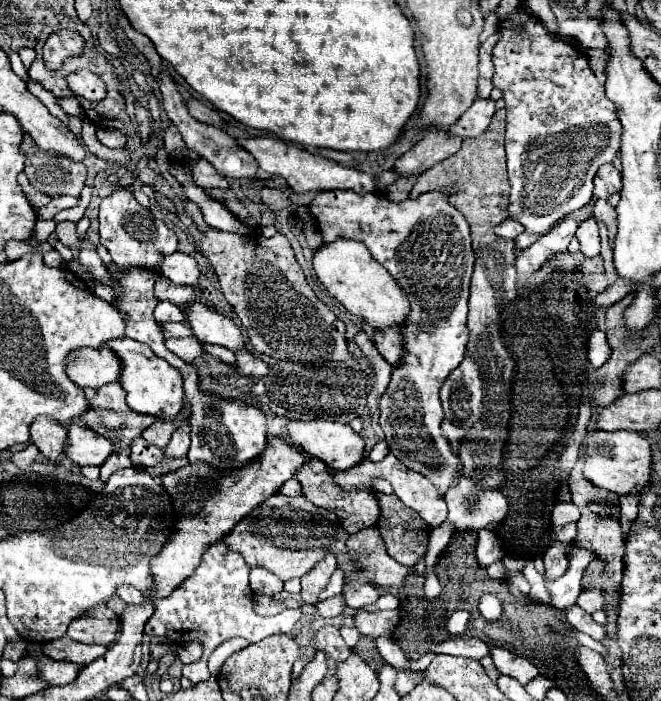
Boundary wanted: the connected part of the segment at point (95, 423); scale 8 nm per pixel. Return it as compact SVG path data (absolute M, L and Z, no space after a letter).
M120 382L114 384L106 384L102 388L98 388L96 396L90 400L90 410L82 416L84 424L92 430L96 430L102 436L110 436L116 444L114 454L104 462L104 466L100 468L100 480L106 482L106 478L110 478L110 474L114 474L120 468L130 468L130 444L136 436L140 436L152 422L156 422L156 418L146 418L146 414L134 414L128 404L126 404L126 394L124 388L120 386Z

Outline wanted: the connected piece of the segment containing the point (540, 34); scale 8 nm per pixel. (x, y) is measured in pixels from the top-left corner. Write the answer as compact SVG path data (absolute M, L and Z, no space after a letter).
M516 10L512 12L504 22L500 22L498 26L498 44L494 46L494 66L496 66L496 72L494 72L494 86L502 90L502 98L506 102L506 156L508 156L508 182L512 186L510 190L510 206L508 206L508 216L514 218L516 222L520 222L526 232L532 232L532 234L546 234L546 230L550 230L550 226L560 220L564 214L572 212L572 210L578 210L582 208L584 204L590 202L592 198L592 178L596 174L596 170L606 164L606 162L612 162L614 156L618 154L620 150L620 136L622 136L622 126L620 126L620 120L616 116L616 106L612 100L606 98L604 94L604 86L598 82L598 78L594 76L590 64L588 64L588 58L584 54L578 54L578 50L566 42L560 42L560 40L552 40L548 36L548 32L544 30L544 26L540 22L536 22L536 16L532 16L530 12L526 10Z

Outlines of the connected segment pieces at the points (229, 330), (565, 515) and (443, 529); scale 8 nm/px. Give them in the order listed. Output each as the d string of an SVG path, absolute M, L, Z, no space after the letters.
M194 302L186 310L186 320L188 320L194 336L202 344L224 346L224 348L228 348L232 352L246 350L246 342L242 338L240 328L230 318L210 310L206 304Z
M558 502L552 510L552 524L554 526L566 526L570 522L578 522L580 512L574 502Z
M444 522L442 526L434 528L430 532L430 546L428 546L428 552L426 552L424 560L430 562L430 564L436 564L436 558L446 548L446 544L448 544L448 540L450 540L452 534L454 534L454 528L450 526L450 522Z

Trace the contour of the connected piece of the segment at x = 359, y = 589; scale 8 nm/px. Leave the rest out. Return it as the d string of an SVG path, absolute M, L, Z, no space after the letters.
M344 584L342 590L346 598L346 606L350 608L364 608L368 604L374 604L378 600L378 590L374 586L358 586L358 584Z

